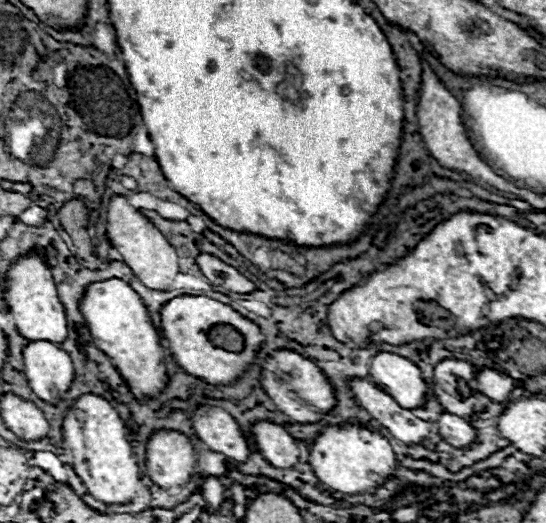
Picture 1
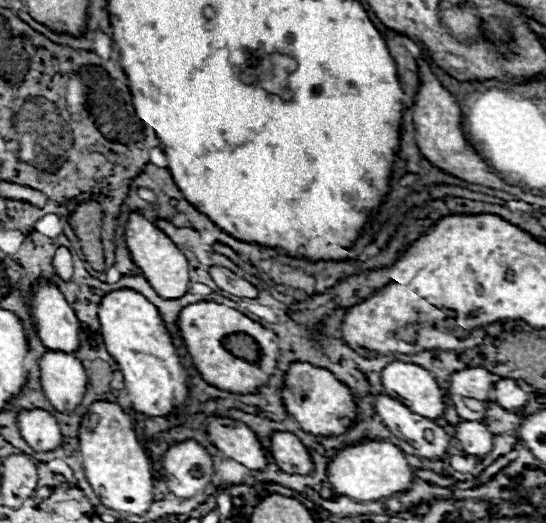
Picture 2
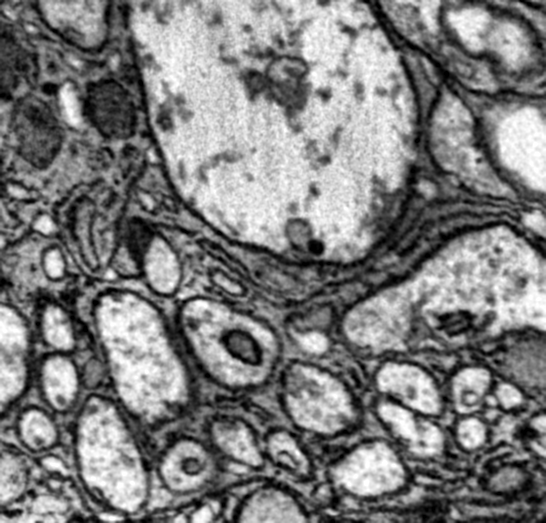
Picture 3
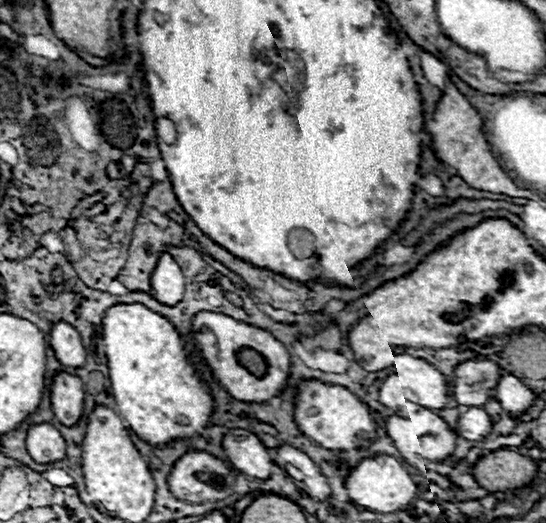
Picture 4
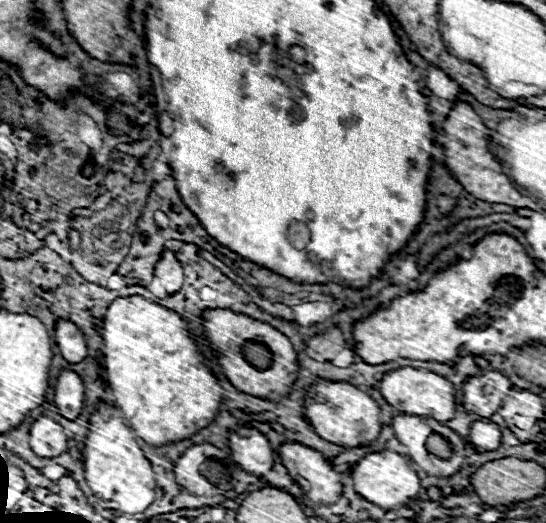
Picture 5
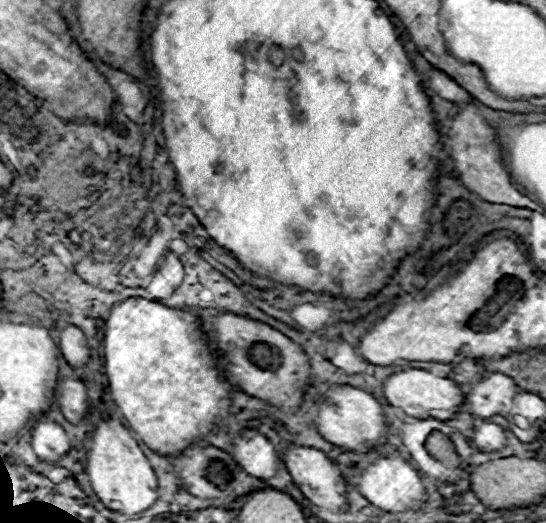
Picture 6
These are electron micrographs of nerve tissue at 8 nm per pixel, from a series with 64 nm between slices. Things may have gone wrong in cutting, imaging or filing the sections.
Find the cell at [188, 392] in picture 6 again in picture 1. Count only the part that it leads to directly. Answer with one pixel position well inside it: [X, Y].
[116, 315]

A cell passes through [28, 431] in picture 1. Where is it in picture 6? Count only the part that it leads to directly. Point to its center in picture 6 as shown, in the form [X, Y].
[50, 443]

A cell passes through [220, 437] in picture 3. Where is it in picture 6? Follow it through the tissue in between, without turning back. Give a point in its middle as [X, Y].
[257, 455]

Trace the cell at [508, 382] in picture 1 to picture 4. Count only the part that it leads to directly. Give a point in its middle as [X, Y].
[512, 394]

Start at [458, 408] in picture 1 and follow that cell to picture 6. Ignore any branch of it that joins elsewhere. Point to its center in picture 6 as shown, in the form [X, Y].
[493, 398]

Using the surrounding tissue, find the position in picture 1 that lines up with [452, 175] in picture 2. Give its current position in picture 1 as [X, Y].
[461, 180]

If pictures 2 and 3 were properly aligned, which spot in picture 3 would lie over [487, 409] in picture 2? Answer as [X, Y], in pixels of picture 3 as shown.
[478, 404]

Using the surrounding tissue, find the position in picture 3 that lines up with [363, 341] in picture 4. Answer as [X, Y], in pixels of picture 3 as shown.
[360, 332]

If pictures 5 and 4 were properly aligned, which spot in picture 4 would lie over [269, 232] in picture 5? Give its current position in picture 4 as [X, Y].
[272, 241]

